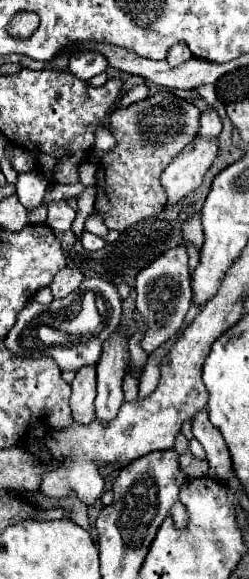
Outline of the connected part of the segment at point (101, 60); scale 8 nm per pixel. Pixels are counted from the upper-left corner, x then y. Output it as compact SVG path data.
M75 54L71 56L69 70L81 78L81 80L91 80L93 76L105 72L109 68L109 62L101 54Z

